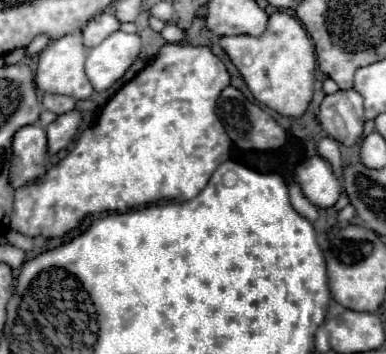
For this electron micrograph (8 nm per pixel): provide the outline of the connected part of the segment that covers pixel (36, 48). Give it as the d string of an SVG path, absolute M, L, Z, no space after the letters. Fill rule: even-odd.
M39 35L39 37L35 37L29 45L27 45L27 57L35 57L35 55L39 55L45 47L47 47L47 43L49 43L49 39L45 37L45 35Z

